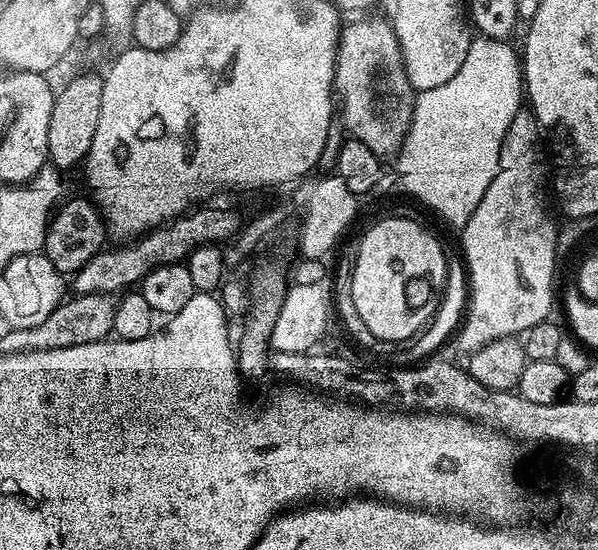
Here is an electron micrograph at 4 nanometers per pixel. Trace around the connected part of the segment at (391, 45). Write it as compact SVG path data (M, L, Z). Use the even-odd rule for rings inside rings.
M371 16L360 17L363 18L360 22L351 22L348 26L346 23L342 27L339 45L335 51L333 94L337 99L338 113L339 110L343 113L342 129L350 137L361 140L361 144L365 144L365 148L369 148L369 152L373 152L381 160L394 159L403 147L405 136L411 127L417 94L406 75L406 68L403 67L401 48L390 21L386 17L367 17Z

